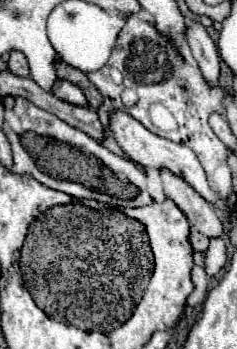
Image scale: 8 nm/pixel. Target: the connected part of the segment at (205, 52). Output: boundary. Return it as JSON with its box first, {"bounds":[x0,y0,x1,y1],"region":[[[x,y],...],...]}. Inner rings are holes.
{"bounds":[186,24,220,88],"region":[[[194,24],[186,30],[186,40],[190,44],[190,50],[198,68],[202,70],[202,76],[212,88],[216,88],[220,78],[220,54],[216,44],[208,36],[206,28],[200,24]]]}

